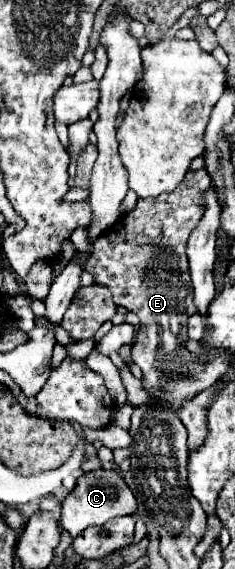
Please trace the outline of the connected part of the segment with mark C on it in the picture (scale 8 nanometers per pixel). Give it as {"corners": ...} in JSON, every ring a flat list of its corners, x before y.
{"corners":[[99,468,99,470,83,474,77,480,75,488,71,490,71,494,63,500,59,526,61,526,61,530,69,532,75,538,89,526,105,524,107,520,117,518,117,516,135,514,135,510,137,510,137,500,133,496,131,488,125,484,125,480,117,474,117,470,103,470,103,468]]}

